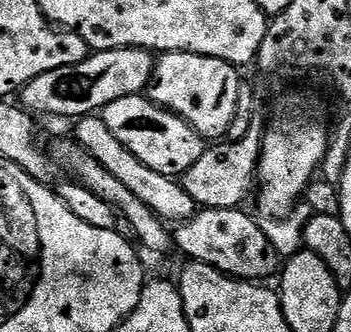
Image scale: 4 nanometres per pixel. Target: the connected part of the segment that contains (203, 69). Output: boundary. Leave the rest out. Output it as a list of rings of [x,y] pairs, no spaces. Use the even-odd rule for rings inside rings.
[[[171,50],[162,53],[154,61],[147,97],[161,109],[179,115],[189,125],[190,131],[202,139],[221,140],[228,135],[237,106],[243,101],[241,78],[237,74],[240,74],[238,67],[229,62],[202,54]]]

